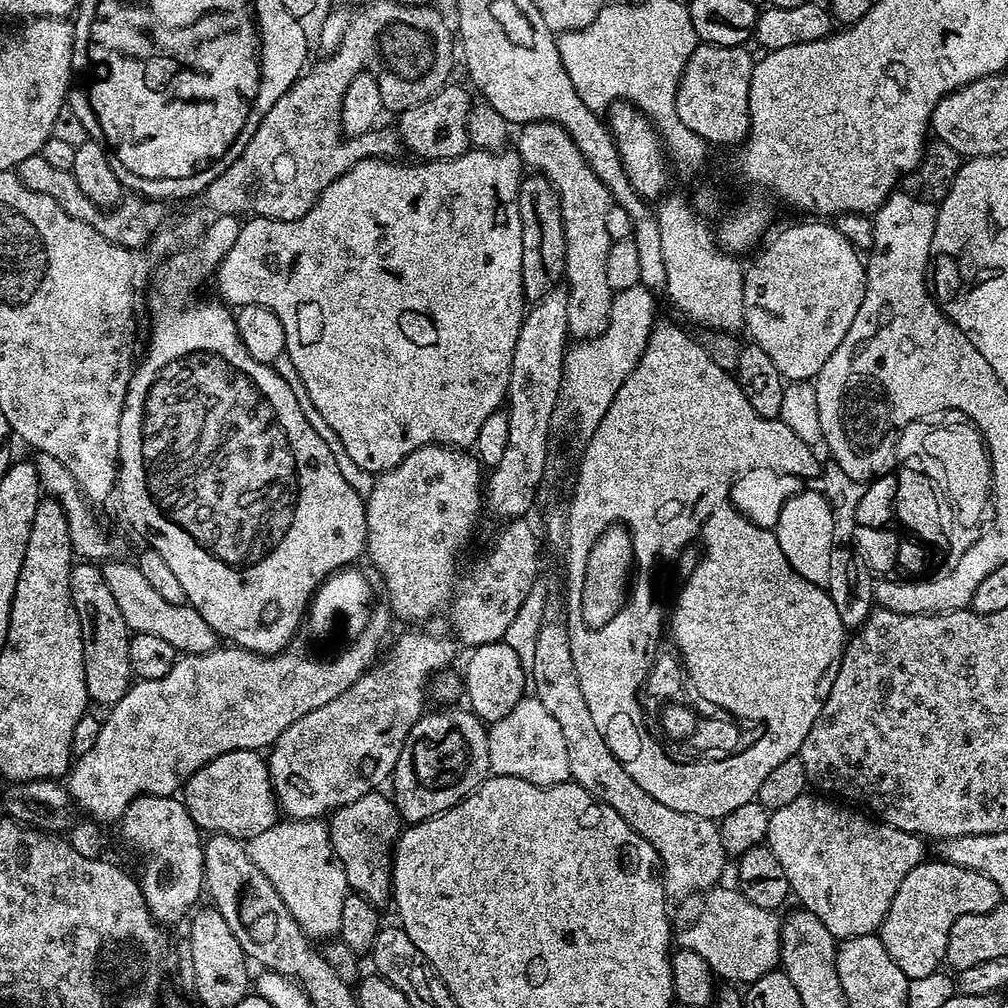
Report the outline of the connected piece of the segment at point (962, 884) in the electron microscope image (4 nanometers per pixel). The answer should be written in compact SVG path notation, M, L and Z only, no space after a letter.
M939 858L925 859L923 864L914 866L914 870L910 870L910 874L906 874L906 878L902 878L902 886L898 886L898 894L894 894L894 902L890 902L890 910L886 914L886 918L881 922L878 935L882 946L886 946L886 954L890 954L890 958L894 958L894 963L898 966L898 970L902 970L902 974L906 974L909 980L914 978L926 978L926 974L934 974L941 971L942 965L947 961L946 942L950 942L950 926L954 926L954 922L958 922L958 918L962 918L966 914L986 914L986 910L994 910L994 906L1002 903L1002 897L998 886L994 886L994 882L984 872L979 872L973 868L963 868L962 866L954 866L947 864Z

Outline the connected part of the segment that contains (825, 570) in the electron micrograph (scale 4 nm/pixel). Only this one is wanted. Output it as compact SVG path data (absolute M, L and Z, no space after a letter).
M803 490L787 500L780 510L773 532L791 568L807 581L827 587L833 549L833 512L823 493L818 490Z

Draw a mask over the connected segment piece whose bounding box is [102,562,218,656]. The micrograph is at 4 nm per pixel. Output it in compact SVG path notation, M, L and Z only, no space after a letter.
M108 562L103 565L102 571L106 578L106 586L110 586L110 594L114 594L114 602L118 602L118 610L122 610L122 618L126 618L129 633L155 634L158 638L170 642L177 653L190 656L201 656L212 652L218 647L216 631L194 610L192 605L185 602L171 604L142 578L142 570L138 566L123 568L120 564Z

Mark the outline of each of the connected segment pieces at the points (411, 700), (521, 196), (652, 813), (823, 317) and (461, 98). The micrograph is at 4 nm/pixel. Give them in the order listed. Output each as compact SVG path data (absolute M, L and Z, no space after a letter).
M404 632L402 633L401 636L397 638L396 645L394 645L393 648L389 650L388 657L386 657L387 656L387 652L386 652L386 655L383 657L383 659L381 659L378 663L374 664L371 668L369 668L368 671L365 672L362 678L358 678L358 682L354 682L354 686L350 686L350 690L345 690L344 693L338 694L338 698L334 698L332 699L332 701L326 702L326 706L318 706L318 710L310 710L310 714L306 714L302 718L298 718L298 722L294 722L290 726L286 726L286 730L282 730L282 734L280 735L278 739L276 739L276 743L271 745L270 751L267 753L266 759L268 761L268 773L270 774L270 782L272 783L272 789L274 790L274 794L276 795L276 802L277 802L279 811L283 813L283 815L287 817L287 819L289 820L318 820L318 819L327 817L329 814L335 812L337 808L346 806L350 802L358 802L358 798L362 798L366 794L370 794L371 792L377 791L377 789L381 787L380 783L382 783L383 780L385 783L385 781L387 781L389 777L391 777L392 771L395 770L396 763L398 762L398 754L402 754L402 746L406 742L406 738L410 734L410 730L414 726L414 722L418 722L420 720L422 713L425 711L426 705L424 705L424 696L426 700L426 693L429 691L429 688L430 688L430 681L437 674L445 671L445 669L447 669L449 665L451 665L448 663L450 663L451 660L454 659L456 656L457 645L453 643L451 639L449 640L450 641L448 641L447 638L444 636L435 636L435 634L432 632Z
M528 174L521 179L518 190L518 214L522 222L522 290L524 299L535 302L546 298L550 290L561 287L566 266L566 230L562 222L562 206L552 183L545 176Z
M556 594L549 595L544 610L542 630L538 630L538 643L534 650L534 674L530 677L530 688L537 700L546 706L546 710L554 717L554 722L562 726L562 738L566 738L566 754L570 754L570 777L575 783L581 784L587 792L597 800L608 804L625 820L654 850L660 855L660 867L664 877L664 891L669 897L692 896L703 894L710 888L721 883L720 875L724 872L724 847L720 830L715 820L707 820L694 814L682 814L682 810L670 810L670 806L662 806L658 798L650 798L626 770L614 758L610 746L606 746L606 738L598 734L598 726L594 726L594 718L586 707L586 698L582 698L582 686L578 682L578 670L574 670L574 654L570 654L570 634L568 621L562 615L562 600Z
M816 218L809 220L812 220L809 224L792 224L789 228L782 229L772 241L769 239L759 249L760 257L752 265L747 265L744 274L744 328L752 335L749 336L751 343L766 350L766 354L770 354L774 366L778 366L780 375L788 382L811 381L822 370L822 366L826 366L826 362L830 362L834 350L838 350L838 346L842 346L842 338L846 338L846 330L850 330L850 322L854 322L854 314L858 314L858 306L862 306L862 298L866 294L866 278L864 277L866 264L855 245L839 232L835 223L821 222Z
M449 82L443 88L439 88L430 98L417 100L414 106L399 113L398 131L407 151L409 148L416 155L413 157L419 158L421 161L453 160L469 151L466 124L467 119L470 118L474 96L467 87L465 88L459 88L455 82Z

